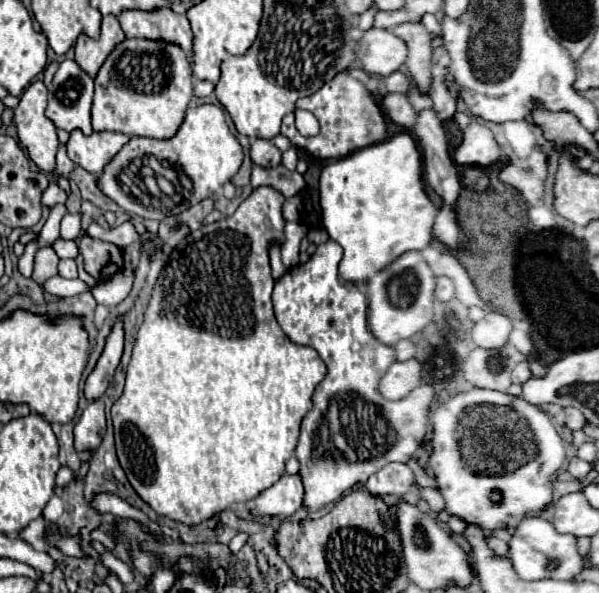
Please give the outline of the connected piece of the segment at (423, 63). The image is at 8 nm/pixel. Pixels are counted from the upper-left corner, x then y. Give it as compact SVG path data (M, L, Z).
M401 23L393 29L407 43L407 69L423 93L431 93L431 33L421 23Z

